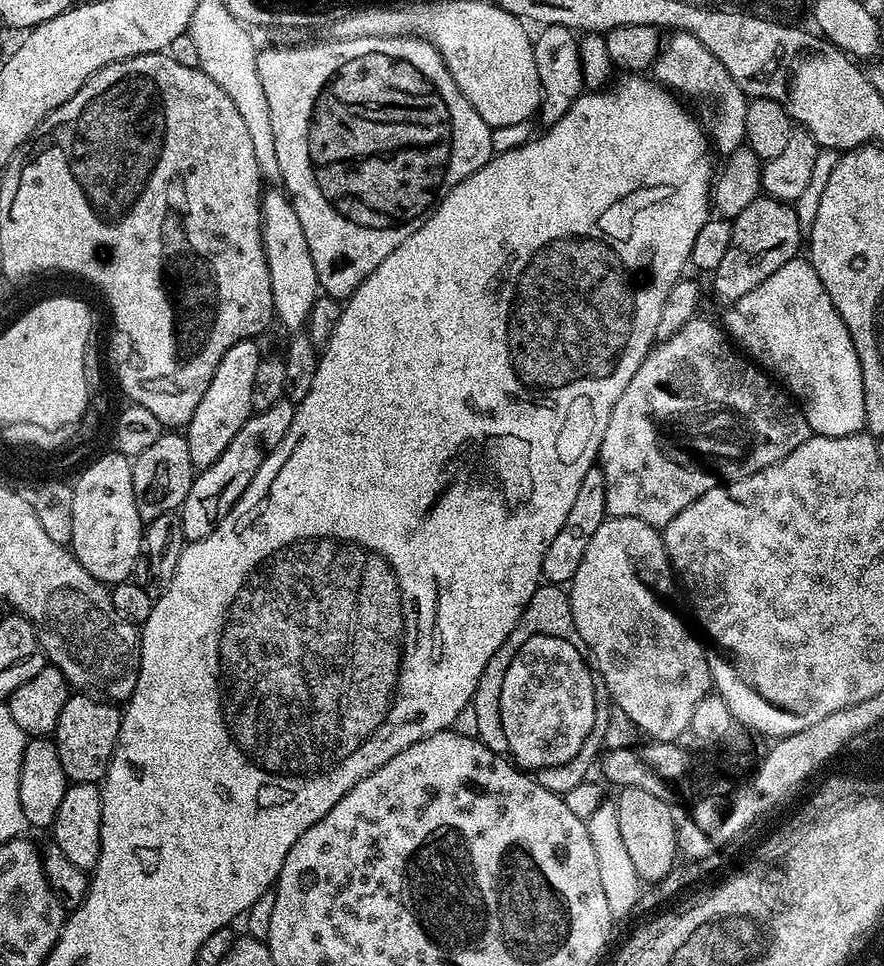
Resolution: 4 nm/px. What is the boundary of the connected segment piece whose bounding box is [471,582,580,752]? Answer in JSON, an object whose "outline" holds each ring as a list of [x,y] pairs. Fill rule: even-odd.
{"outline":[[[547,582],[541,583],[540,588],[544,592],[544,596],[537,593],[532,595],[518,626],[514,626],[510,638],[506,638],[506,642],[502,642],[502,646],[498,646],[494,658],[490,658],[490,662],[486,662],[486,670],[482,670],[482,678],[478,682],[476,692],[472,695],[471,706],[478,714],[478,739],[495,752],[501,751],[502,742],[506,738],[505,732],[502,731],[502,724],[506,719],[506,695],[502,682],[507,680],[506,666],[510,666],[510,662],[514,662],[514,654],[518,654],[518,650],[522,650],[523,644],[535,636],[566,638],[566,642],[580,644],[580,635],[574,626],[574,614],[570,610],[567,591],[563,587]]]}

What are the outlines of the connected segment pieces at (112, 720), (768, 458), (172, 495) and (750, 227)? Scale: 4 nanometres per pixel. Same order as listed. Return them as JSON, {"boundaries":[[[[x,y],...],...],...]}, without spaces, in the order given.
{"boundaries":[[[[92,694],[69,695],[54,733],[62,770],[74,784],[100,784],[112,761],[120,733],[121,709],[115,703],[105,702]]],[[[694,318],[686,322],[686,326],[682,326],[682,330],[678,330],[678,334],[674,334],[669,340],[660,340],[644,359],[642,366],[638,366],[638,374],[630,378],[630,386],[626,386],[622,398],[614,402],[614,414],[610,414],[610,426],[606,426],[598,457],[598,466],[606,478],[606,513],[609,517],[638,518],[657,530],[663,530],[674,518],[678,518],[678,514],[682,514],[682,510],[686,510],[686,506],[690,506],[690,502],[702,498],[706,490],[714,490],[720,484],[733,484],[735,480],[746,478],[786,458],[790,450],[798,450],[798,446],[802,446],[802,442],[809,438],[810,429],[799,403],[769,373],[753,363],[747,355],[737,351],[719,323],[711,324],[708,320],[700,319]]],[[[165,430],[154,442],[154,446],[142,450],[132,460],[132,485],[134,502],[138,506],[141,520],[147,522],[162,518],[162,514],[176,512],[186,502],[194,479],[194,469],[190,462],[190,446],[187,435],[176,430]]],[[[760,195],[732,221],[729,249],[712,276],[714,288],[724,302],[750,294],[750,290],[754,290],[775,270],[795,259],[804,242],[804,229],[798,222],[795,207],[771,196]]]]}

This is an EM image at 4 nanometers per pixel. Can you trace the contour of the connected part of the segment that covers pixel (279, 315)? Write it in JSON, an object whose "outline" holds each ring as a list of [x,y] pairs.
{"outline":[[[279,187],[272,188],[260,197],[260,229],[266,254],[266,264],[270,270],[270,290],[273,313],[277,321],[290,332],[288,344],[282,359],[285,369],[284,397],[292,404],[300,404],[314,382],[319,353],[307,331],[309,312],[321,291],[314,270],[314,258],[310,258],[310,246],[306,246],[306,234],[302,234],[302,222],[294,214],[292,201],[287,192]]]}

